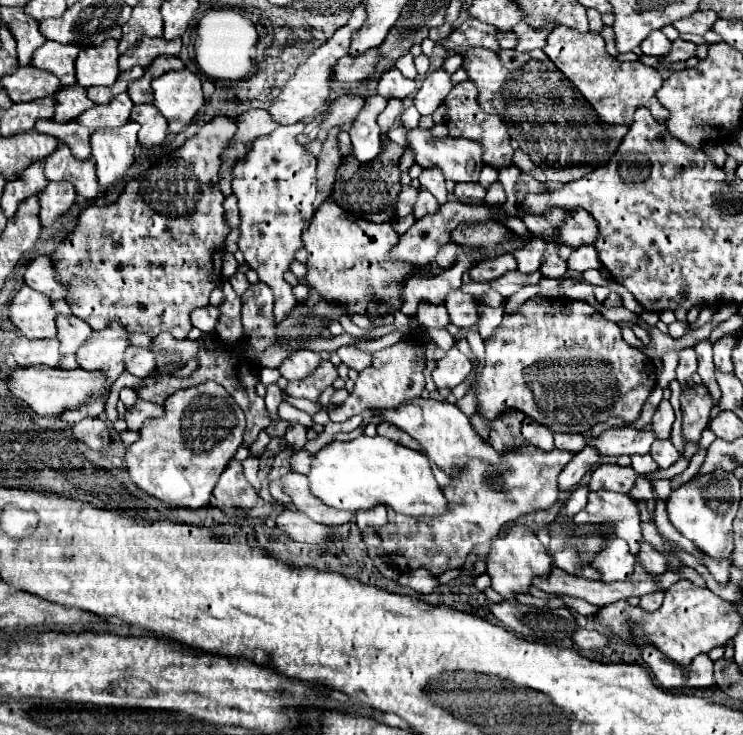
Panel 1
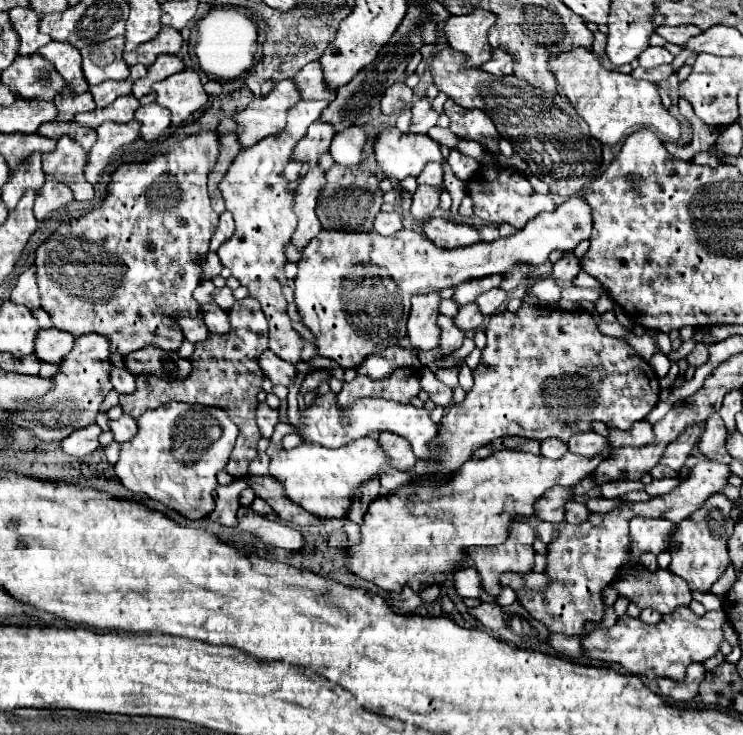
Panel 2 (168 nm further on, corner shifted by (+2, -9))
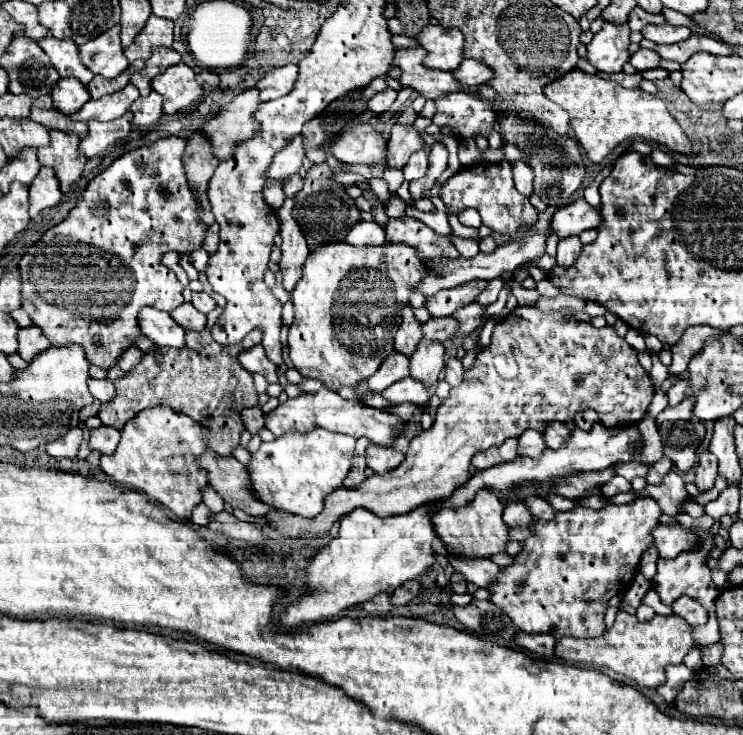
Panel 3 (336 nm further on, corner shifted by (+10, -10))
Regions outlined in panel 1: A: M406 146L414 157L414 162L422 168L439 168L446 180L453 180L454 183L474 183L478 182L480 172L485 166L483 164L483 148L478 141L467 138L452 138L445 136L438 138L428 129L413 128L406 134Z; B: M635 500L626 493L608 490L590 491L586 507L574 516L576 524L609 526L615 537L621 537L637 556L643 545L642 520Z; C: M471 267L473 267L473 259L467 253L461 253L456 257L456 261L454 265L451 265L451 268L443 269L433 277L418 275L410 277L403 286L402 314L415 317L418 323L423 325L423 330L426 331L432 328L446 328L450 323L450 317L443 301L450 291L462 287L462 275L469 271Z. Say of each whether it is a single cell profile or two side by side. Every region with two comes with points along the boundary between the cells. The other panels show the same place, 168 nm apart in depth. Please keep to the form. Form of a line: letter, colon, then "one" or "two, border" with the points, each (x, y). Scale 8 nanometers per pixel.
A: one
B: one
C: two, border (442, 303), (430, 303), (424, 300), (418, 306), (415, 316)

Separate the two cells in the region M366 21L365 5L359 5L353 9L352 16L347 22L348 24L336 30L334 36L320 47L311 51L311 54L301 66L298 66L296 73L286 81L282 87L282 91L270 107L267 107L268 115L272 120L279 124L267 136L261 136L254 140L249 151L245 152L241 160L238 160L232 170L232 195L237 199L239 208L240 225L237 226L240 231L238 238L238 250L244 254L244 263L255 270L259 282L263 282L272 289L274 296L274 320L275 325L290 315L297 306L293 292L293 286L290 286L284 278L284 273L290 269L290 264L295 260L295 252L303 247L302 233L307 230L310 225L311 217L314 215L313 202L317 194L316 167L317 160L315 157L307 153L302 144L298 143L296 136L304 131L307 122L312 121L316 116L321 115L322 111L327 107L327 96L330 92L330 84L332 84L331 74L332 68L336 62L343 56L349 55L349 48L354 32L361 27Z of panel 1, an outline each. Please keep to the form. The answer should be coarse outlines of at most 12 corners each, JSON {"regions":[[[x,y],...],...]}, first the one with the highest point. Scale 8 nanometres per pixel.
{"regions":[[[365,5],[286,81],[268,115],[310,122],[327,107],[332,68],[349,55]],[[306,123],[254,140],[232,170],[238,250],[297,306],[284,273],[315,212]]]}

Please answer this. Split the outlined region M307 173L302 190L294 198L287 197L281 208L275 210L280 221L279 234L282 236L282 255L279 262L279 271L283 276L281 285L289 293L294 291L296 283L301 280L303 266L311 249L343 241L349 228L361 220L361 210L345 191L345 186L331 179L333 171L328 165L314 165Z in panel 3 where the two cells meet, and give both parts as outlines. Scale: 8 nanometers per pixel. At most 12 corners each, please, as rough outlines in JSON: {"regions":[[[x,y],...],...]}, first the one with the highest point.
{"regions":[[[325,163],[293,198],[309,248],[343,241],[361,210]],[[287,197],[276,216],[284,290],[293,292],[311,252]]]}

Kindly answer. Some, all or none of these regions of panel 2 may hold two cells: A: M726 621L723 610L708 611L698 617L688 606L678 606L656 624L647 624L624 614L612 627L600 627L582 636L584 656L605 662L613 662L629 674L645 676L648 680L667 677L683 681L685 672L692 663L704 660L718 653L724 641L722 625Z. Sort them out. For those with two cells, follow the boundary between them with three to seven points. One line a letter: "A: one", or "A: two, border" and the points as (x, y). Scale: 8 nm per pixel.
A: one

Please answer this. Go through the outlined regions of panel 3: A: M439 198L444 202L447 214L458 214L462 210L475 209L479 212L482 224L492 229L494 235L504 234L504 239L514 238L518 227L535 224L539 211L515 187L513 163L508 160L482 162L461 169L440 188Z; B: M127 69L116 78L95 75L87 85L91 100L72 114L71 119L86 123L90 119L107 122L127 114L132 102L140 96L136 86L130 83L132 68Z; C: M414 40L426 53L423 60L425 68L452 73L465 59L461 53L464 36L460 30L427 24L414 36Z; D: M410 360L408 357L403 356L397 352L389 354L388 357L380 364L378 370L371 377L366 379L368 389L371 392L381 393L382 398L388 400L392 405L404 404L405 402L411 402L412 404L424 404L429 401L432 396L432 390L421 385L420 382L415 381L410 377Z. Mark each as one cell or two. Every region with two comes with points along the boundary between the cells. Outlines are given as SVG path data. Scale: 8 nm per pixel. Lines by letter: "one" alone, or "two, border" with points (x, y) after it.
A: one
B: two, border (129, 83), (119, 90), (91, 99)
C: one
D: two, border (409, 375), (391, 383), (381, 393)

